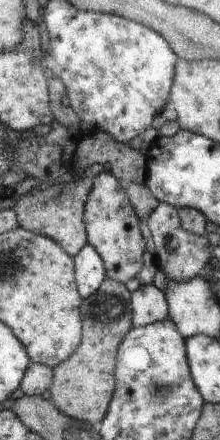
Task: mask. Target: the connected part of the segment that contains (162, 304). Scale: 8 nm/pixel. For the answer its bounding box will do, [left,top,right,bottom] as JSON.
[133,284,169,328]

